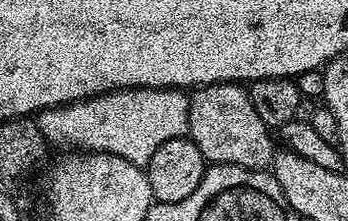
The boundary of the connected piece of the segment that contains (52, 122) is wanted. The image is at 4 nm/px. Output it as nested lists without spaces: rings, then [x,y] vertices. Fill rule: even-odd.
[[[117,88],[114,92],[104,92],[101,96],[91,96],[88,100],[75,100],[72,104],[62,104],[59,108],[44,108],[42,111],[35,113],[34,119],[38,130],[42,133],[45,141],[49,145],[69,144],[69,149],[79,150],[81,153],[105,152],[112,154],[118,158],[126,158],[126,162],[146,166],[150,162],[150,158],[154,158],[154,150],[158,150],[158,146],[162,146],[162,142],[170,142],[170,138],[178,138],[179,136],[188,136],[188,119],[190,118],[190,99],[187,91],[178,88]]]

